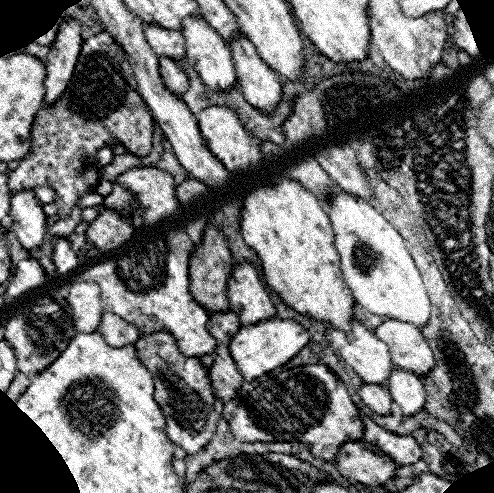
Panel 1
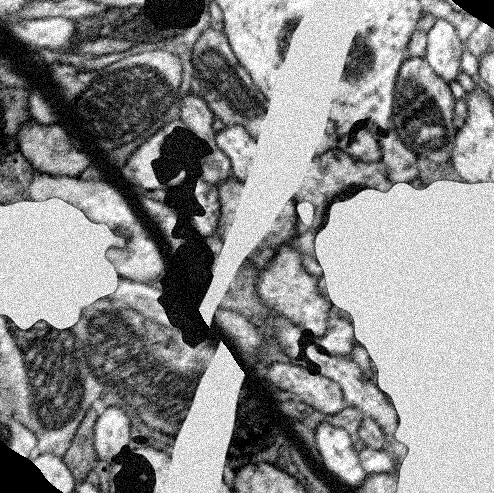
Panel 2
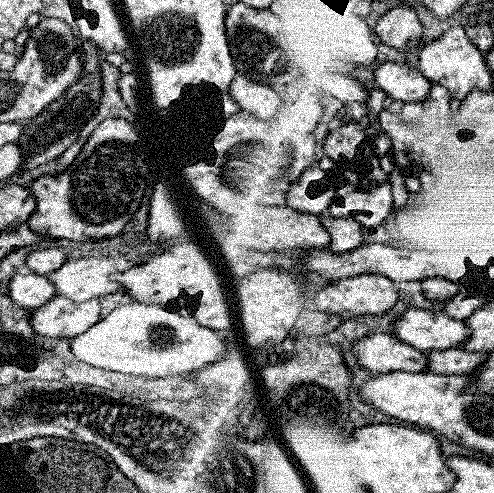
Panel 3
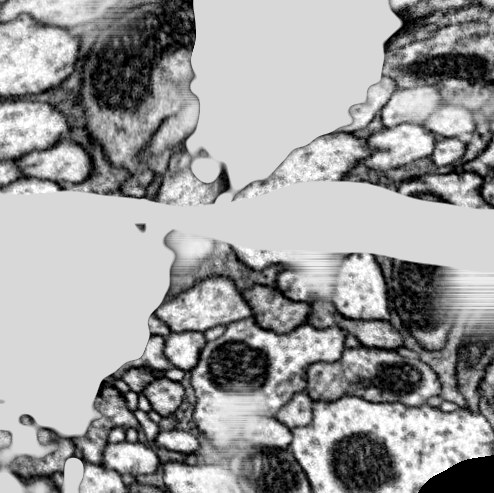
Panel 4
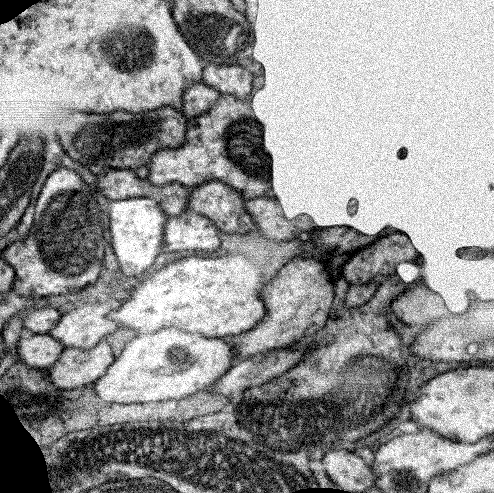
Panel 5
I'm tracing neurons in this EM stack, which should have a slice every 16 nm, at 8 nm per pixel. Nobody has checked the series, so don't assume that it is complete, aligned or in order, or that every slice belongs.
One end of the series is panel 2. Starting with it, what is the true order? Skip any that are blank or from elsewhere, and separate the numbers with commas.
2, 5, 3, 1, 4

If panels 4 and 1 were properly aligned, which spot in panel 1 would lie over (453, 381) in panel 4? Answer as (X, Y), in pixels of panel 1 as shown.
(209, 463)

